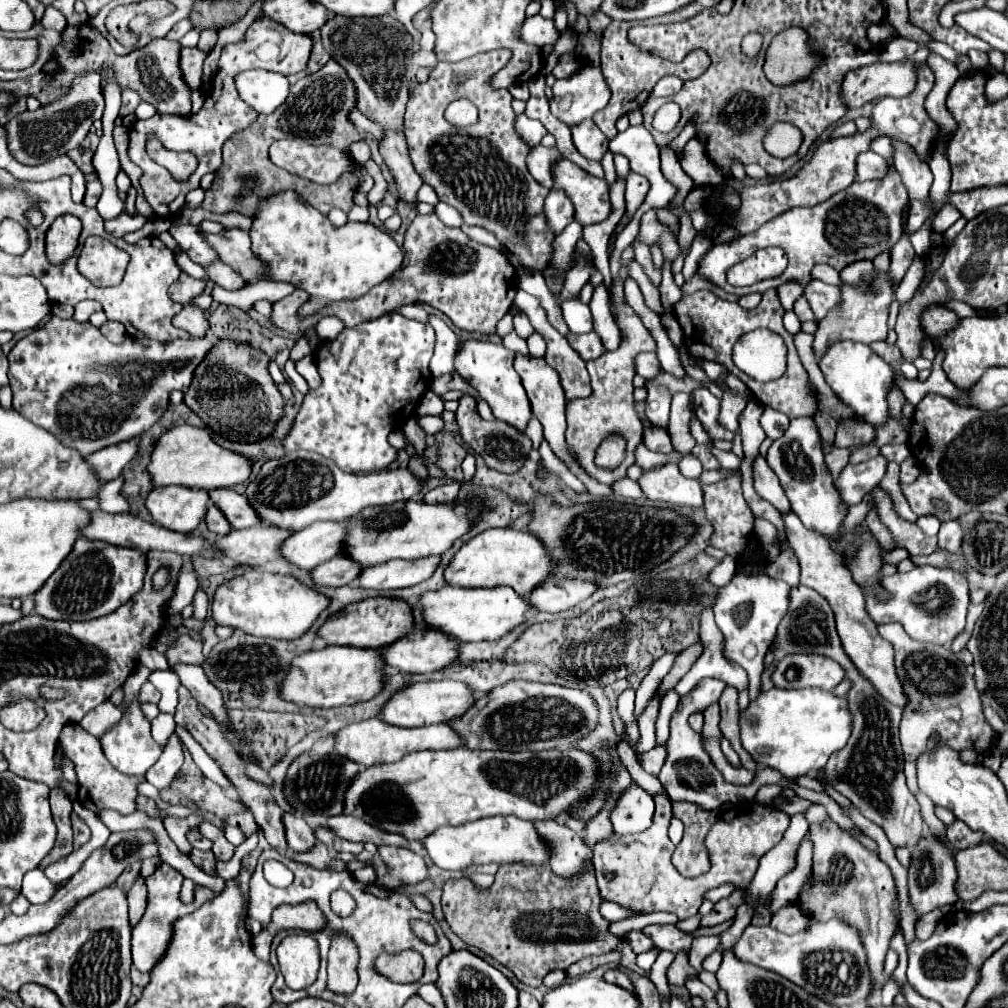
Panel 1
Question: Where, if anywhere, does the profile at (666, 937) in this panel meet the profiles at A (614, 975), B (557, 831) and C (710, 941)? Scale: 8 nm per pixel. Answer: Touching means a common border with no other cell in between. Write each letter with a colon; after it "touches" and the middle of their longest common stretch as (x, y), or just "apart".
A: apart
B: apart
C: touches (691, 946)

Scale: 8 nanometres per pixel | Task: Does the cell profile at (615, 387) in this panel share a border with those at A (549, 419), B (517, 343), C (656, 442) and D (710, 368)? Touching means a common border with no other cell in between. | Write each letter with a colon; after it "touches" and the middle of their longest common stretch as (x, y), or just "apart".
A: touches (573, 456)
B: apart
C: touches (642, 434)
D: apart

